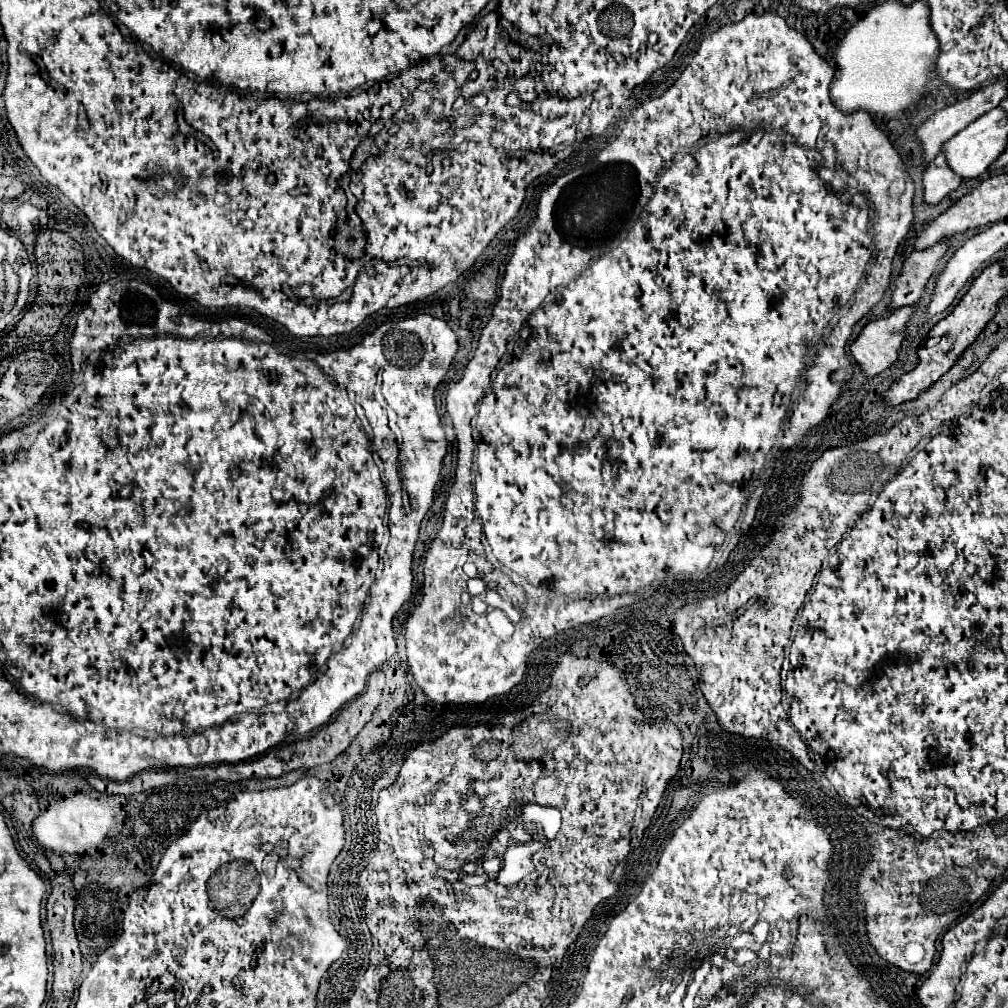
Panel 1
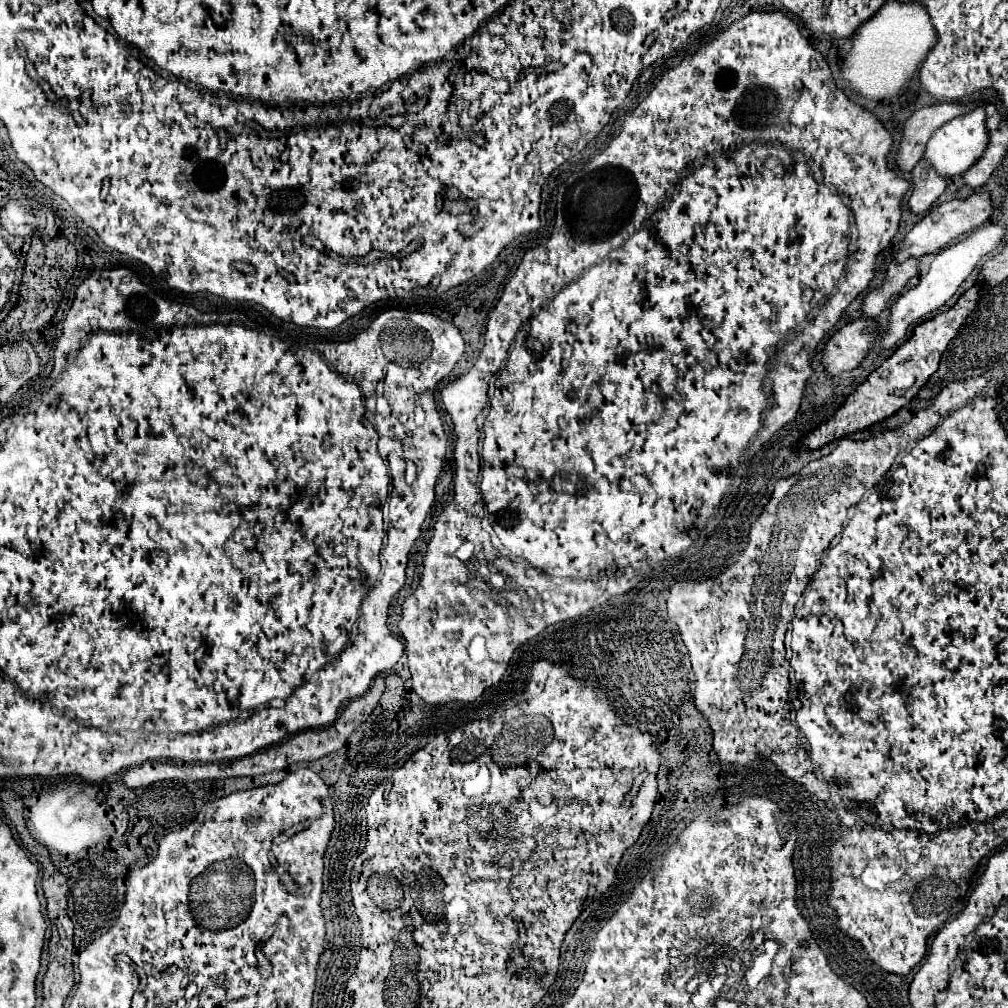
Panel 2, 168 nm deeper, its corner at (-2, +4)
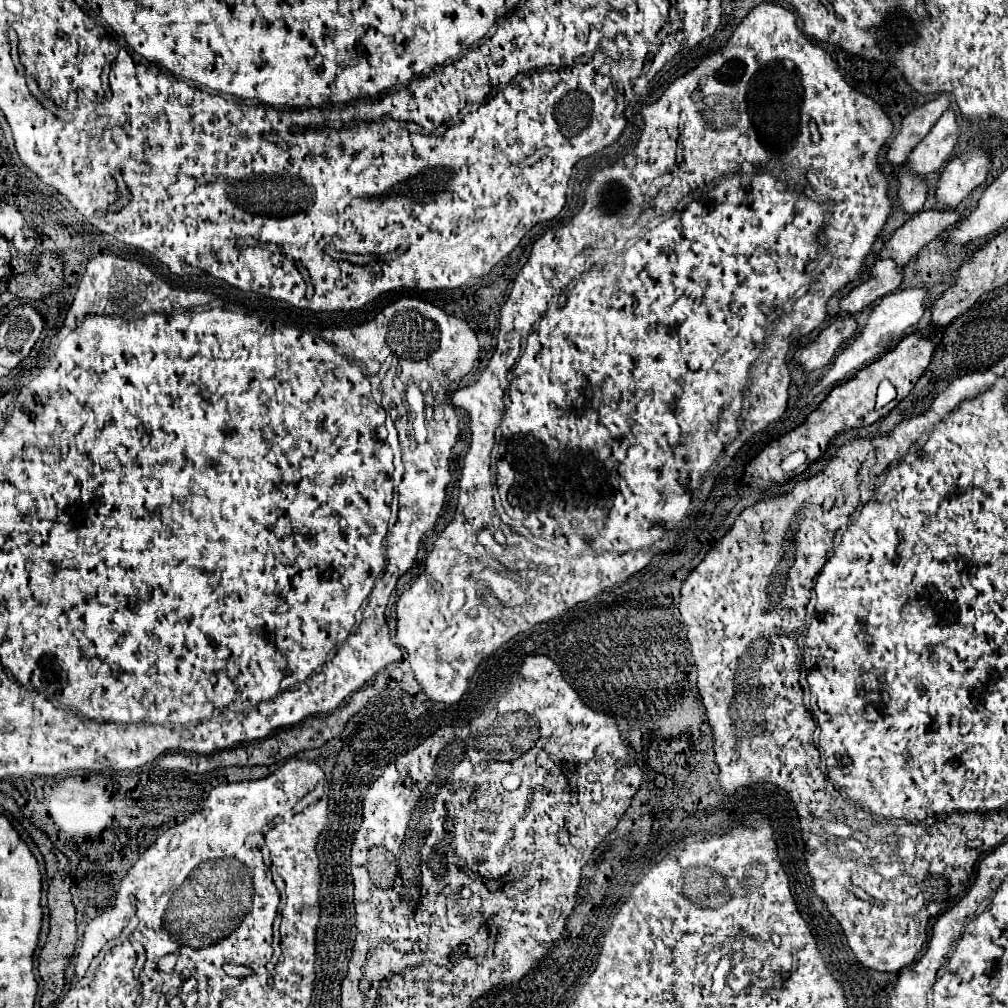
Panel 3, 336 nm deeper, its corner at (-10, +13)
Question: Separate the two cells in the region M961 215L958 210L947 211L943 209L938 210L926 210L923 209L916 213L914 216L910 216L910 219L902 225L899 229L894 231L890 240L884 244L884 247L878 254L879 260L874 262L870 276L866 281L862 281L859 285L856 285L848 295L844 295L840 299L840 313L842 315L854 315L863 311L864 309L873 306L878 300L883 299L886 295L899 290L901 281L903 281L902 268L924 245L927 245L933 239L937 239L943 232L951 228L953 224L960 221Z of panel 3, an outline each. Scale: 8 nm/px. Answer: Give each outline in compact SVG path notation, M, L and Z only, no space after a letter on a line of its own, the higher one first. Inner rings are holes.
M921 210L894 231L890 240L880 250L879 260L891 259L896 266L903 268L924 245L937 239L960 221L960 218L958 210Z
M891 259L876 260L868 279L840 299L840 313L852 316L873 306L886 295L899 290L901 281L901 267L896 266Z

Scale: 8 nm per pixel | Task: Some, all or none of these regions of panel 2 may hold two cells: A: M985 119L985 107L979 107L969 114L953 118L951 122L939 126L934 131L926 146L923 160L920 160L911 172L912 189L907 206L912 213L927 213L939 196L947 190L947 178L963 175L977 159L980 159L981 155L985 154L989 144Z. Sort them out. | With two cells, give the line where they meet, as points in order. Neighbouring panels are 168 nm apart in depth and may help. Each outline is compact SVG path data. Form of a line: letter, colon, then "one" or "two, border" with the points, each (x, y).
A: two, border (923, 159), (938, 173), (947, 177)

